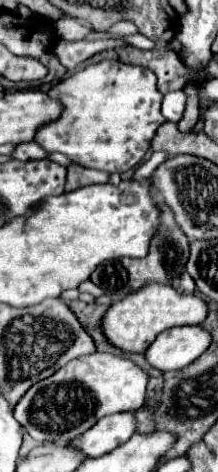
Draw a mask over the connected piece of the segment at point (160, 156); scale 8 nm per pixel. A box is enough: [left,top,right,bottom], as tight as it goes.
[133,152,168,182]

